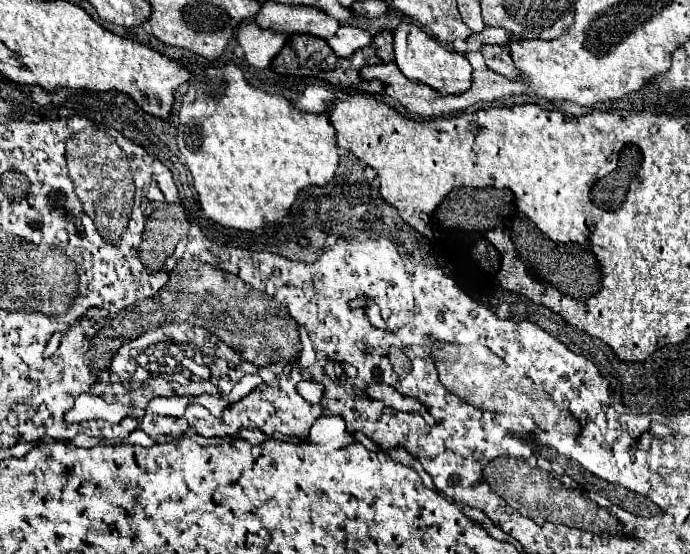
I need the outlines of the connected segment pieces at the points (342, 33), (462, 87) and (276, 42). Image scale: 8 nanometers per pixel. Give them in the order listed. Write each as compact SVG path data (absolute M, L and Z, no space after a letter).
M342 25L342 27L338 29L338 33L328 39L328 45L334 49L336 55L348 57L348 55L352 55L354 51L358 51L360 47L370 45L372 39L374 39L374 37L372 37L366 29Z
M412 21L400 23L400 27L394 31L394 51L396 51L396 65L412 81L426 81L428 85L434 85L434 89L438 89L440 93L448 95L462 93L470 87L472 65L466 59L466 55L444 47L438 39L430 37Z
M250 21L238 29L236 37L244 49L246 61L258 69L266 69L282 49L288 35L276 33L272 29L262 29L254 21Z

